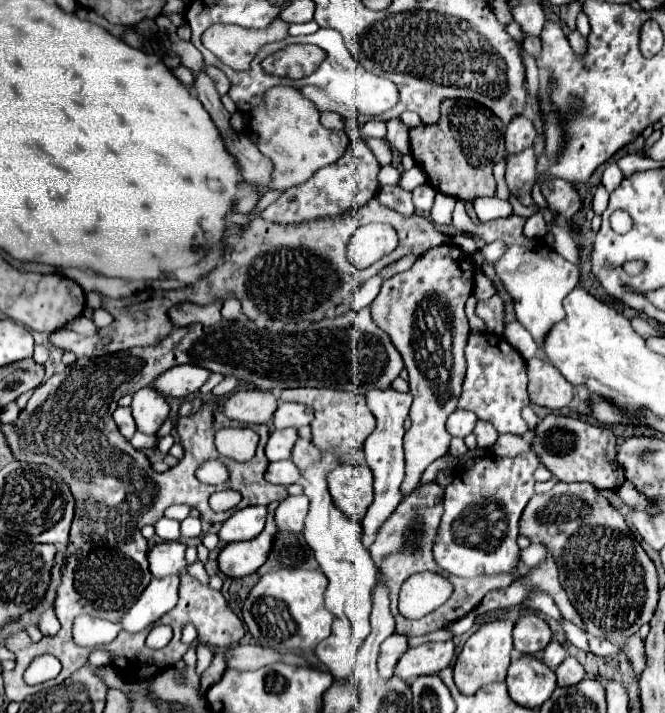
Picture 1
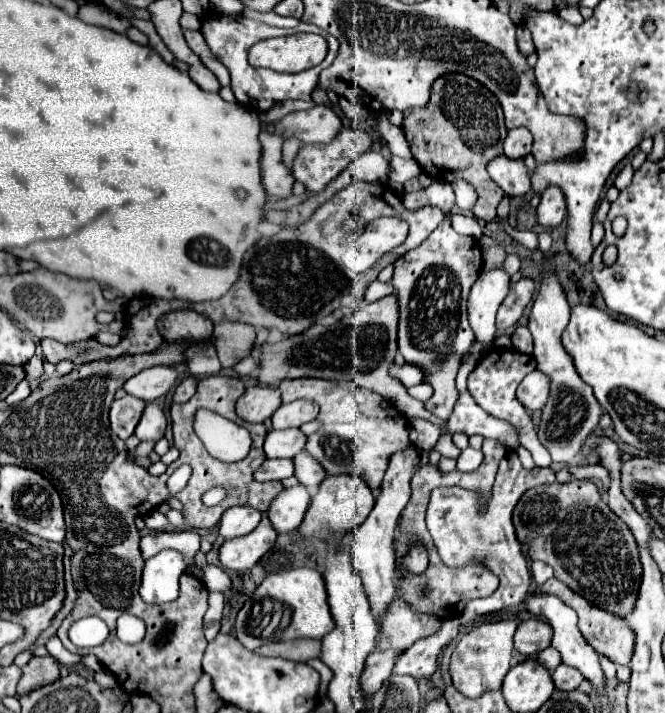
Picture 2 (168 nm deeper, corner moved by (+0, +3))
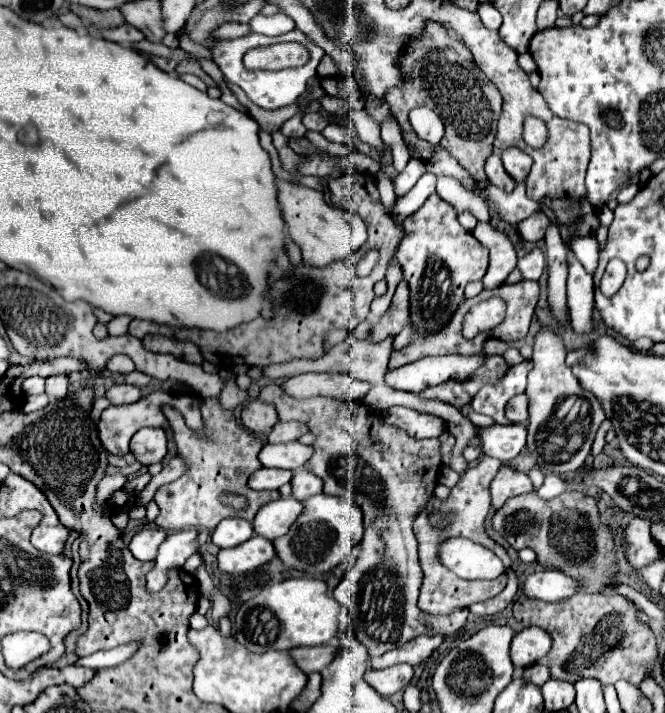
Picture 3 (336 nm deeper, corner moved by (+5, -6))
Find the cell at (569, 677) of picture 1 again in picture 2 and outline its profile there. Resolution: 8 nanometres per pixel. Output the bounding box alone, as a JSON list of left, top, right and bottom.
[551,663,583,691]

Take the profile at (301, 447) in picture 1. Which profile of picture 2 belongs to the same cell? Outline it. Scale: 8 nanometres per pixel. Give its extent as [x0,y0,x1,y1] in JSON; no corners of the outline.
[293,453,327,487]

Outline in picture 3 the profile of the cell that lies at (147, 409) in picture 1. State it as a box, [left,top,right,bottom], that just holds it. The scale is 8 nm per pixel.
[130,428,166,466]

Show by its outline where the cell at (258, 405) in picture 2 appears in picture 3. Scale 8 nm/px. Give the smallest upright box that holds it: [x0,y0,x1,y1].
[240,398,278,432]

